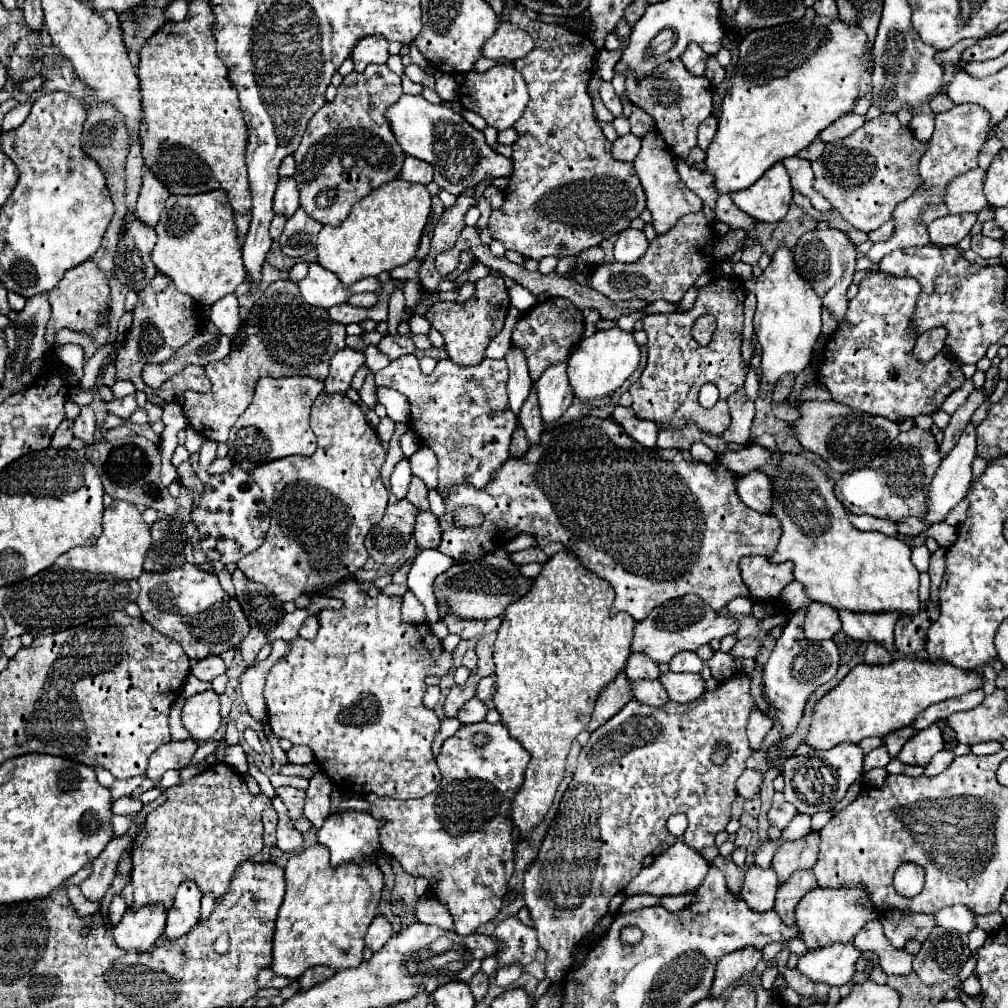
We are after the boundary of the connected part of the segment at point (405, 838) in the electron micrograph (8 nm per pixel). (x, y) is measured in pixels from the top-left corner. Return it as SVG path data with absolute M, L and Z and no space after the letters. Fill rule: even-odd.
M478 722L462 726L452 738L444 742L440 752L442 788L436 788L434 792L418 800L394 800L386 796L376 796L372 792L366 796L366 800L372 804L370 814L384 820L384 828L380 828L382 850L398 860L404 872L428 878L430 894L450 910L454 918L454 932L458 932L460 936L474 934L480 924L494 920L500 912L504 894L508 890L508 880L514 872L514 828L510 820L510 808L512 798L522 786L528 762L528 752L518 740L510 736L504 724ZM474 734L484 734L488 742L480 748L474 746Z

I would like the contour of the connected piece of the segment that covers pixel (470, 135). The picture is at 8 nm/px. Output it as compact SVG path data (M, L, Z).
M402 94L402 98L386 110L386 120L406 154L434 166L434 182L450 194L476 188L486 176L510 176L512 160L500 156L484 140L484 134L472 128L460 114L446 106L434 106L422 96Z

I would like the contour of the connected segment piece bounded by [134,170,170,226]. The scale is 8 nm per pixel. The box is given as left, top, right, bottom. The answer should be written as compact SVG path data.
M146 170L144 184L142 184L142 190L138 196L138 206L136 206L134 214L148 226L156 226L168 196L170 196L168 188L164 188L164 184L160 184L160 180L156 180L156 176L152 176L152 172Z

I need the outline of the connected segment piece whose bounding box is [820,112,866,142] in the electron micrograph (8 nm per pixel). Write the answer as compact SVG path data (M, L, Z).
M850 112L850 114L846 114L846 116L838 118L836 122L832 122L828 128L824 128L824 130L820 132L820 138L822 138L824 142L834 142L834 140L840 140L840 138L846 138L846 136L850 136L854 130L858 130L864 122L866 122L864 116L858 116L858 114Z

